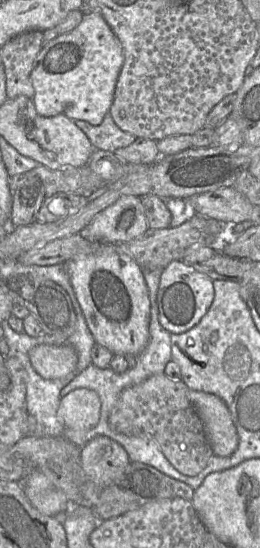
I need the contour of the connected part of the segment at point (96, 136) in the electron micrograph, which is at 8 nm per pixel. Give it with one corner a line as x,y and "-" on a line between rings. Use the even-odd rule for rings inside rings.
108,112
100,125
94,126
83,120
73,120
86,134
95,150
113,152
127,147
136,139
128,132
121,130

